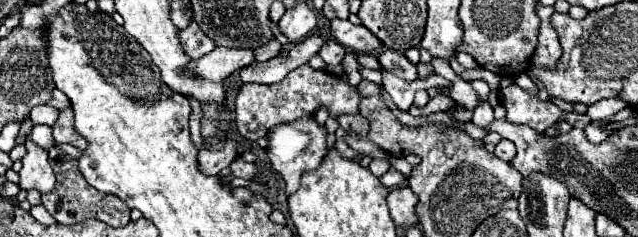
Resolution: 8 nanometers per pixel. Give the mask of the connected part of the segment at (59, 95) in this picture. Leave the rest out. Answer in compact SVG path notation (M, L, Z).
M55 88L55 90L53 90L53 96L51 96L51 100L49 100L47 104L49 104L49 106L53 106L55 110L65 110L65 108L69 108L69 104L71 104L71 102L67 100L67 96L65 96L63 92L59 92L59 90Z

